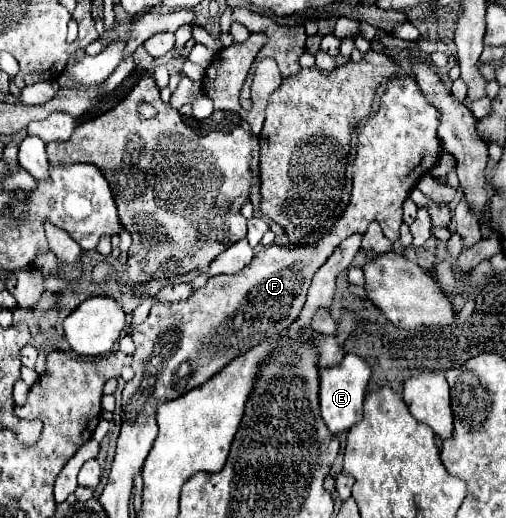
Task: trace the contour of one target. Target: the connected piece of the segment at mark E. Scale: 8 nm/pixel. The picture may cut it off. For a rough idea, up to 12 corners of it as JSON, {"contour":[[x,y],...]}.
{"contour":[[355,353],[323,369],[321,415],[333,435],[363,417],[371,365]]}

